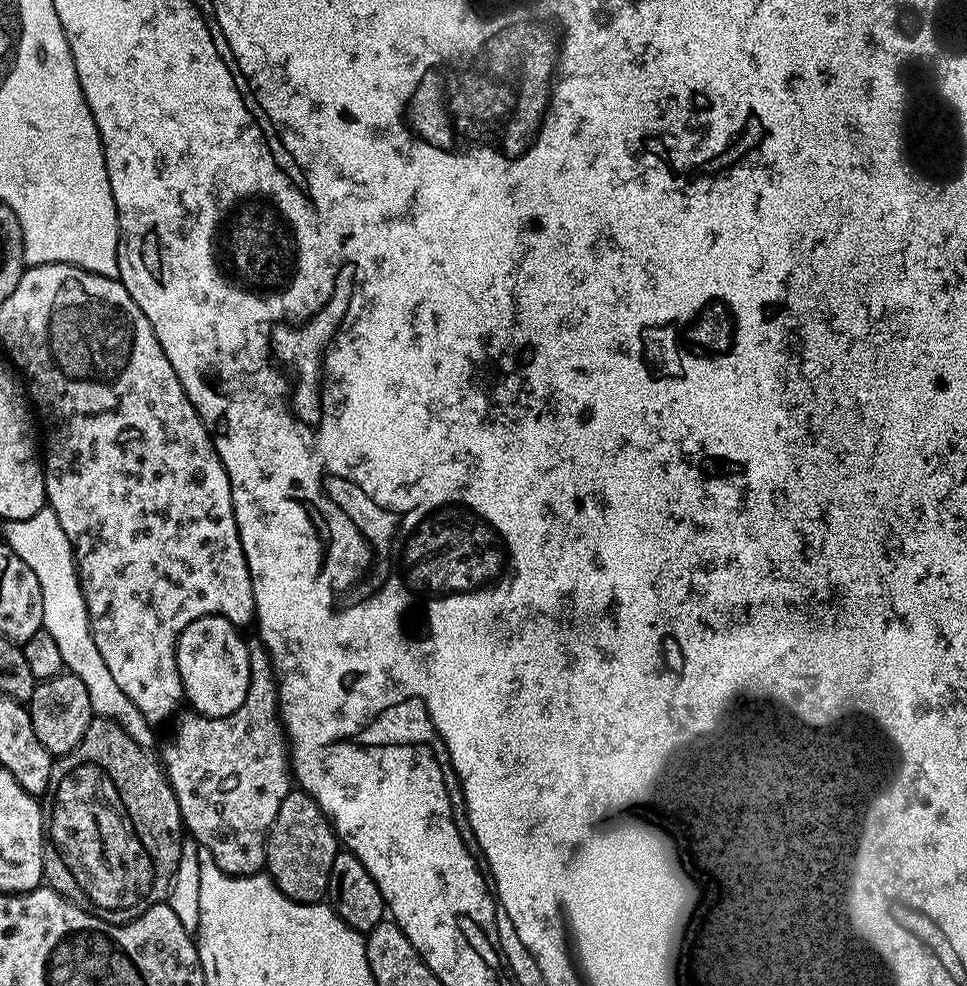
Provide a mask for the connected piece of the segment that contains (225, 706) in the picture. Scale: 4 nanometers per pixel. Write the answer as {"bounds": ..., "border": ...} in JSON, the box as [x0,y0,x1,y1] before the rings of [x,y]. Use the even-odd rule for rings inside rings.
{"bounds":[176,615,250,718],"border":[[[206,615],[195,619],[183,630],[176,644],[176,661],[182,682],[184,697],[189,707],[197,715],[220,718],[229,717],[238,710],[246,700],[246,693],[250,686],[250,658],[249,643],[243,639],[240,630],[228,619],[220,615]]]}

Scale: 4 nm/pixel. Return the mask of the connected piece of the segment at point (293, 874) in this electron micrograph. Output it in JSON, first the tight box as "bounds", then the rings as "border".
{"bounds":[264,791,337,904],"border":[[[302,791],[288,792],[286,798],[282,798],[282,806],[278,806],[278,814],[274,814],[264,847],[264,868],[278,890],[299,904],[321,903],[328,895],[330,870],[337,851],[336,833],[318,802]]]}

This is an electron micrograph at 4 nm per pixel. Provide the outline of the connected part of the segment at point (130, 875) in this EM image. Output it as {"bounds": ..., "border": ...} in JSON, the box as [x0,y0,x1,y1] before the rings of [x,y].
{"bounds":[44,716,186,924],"border":[[[96,716],[90,722],[82,742],[74,746],[66,755],[59,757],[53,763],[48,791],[46,793],[46,839],[44,842],[44,880],[47,887],[52,888],[58,894],[62,894],[71,904],[77,904],[82,910],[96,916],[99,920],[105,920],[111,924],[129,924],[134,918],[138,918],[150,906],[162,904],[167,901],[168,890],[172,887],[172,879],[178,870],[178,858],[182,854],[182,846],[186,839],[184,820],[180,817],[180,807],[176,791],[168,782],[168,777],[162,767],[161,761],[152,757],[149,749],[138,746],[118,722],[107,720],[105,716]]]}

